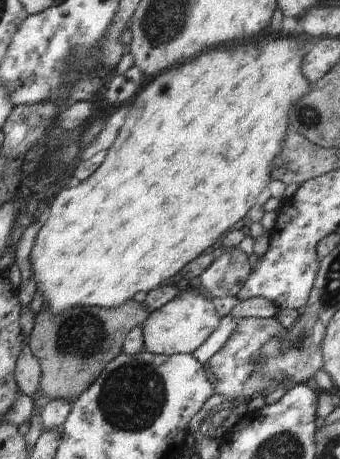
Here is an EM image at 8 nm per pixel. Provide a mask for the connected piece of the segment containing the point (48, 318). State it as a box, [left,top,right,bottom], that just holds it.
[27,298,151,403]

